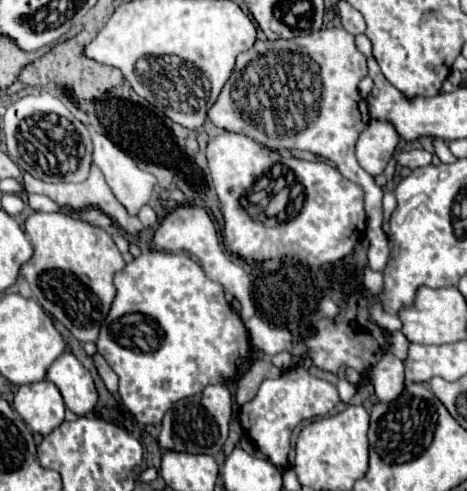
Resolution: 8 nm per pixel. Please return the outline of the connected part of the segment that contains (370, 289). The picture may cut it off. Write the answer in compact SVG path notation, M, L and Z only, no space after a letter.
M367 267L367 269L365 269L363 285L365 285L369 297L377 297L377 295L381 293L381 289L383 289L383 275L381 275L381 273L375 273L375 271L371 271L371 269Z

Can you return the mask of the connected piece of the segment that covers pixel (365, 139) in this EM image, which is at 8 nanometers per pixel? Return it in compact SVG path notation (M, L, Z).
M371 119L356 143L356 158L359 165L373 177L381 175L393 157L397 143L399 133L393 123Z

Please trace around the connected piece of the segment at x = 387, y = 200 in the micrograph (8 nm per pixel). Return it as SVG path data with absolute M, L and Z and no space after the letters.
M385 193L385 197L383 197L383 230L387 236L389 233L389 219L391 217L391 213L395 211L395 207L397 207L395 195L393 195L393 193Z

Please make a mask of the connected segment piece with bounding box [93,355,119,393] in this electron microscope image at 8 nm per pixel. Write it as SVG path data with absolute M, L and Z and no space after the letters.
M93 355L93 363L95 363L95 367L97 367L97 371L99 371L99 375L101 375L101 379L103 379L105 387L107 387L107 391L115 393L117 385L119 385L119 379L117 379L115 371L105 363L105 359L101 359L101 355Z

